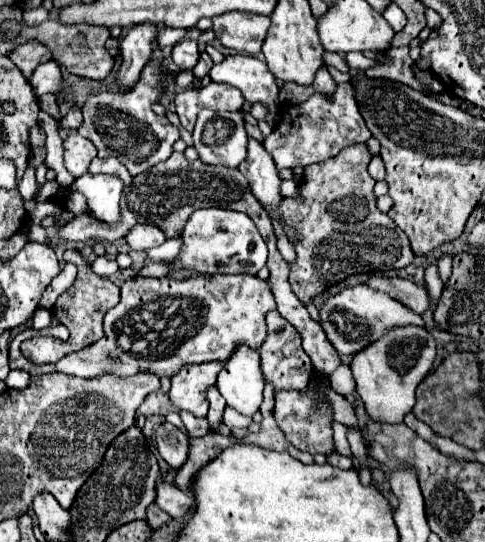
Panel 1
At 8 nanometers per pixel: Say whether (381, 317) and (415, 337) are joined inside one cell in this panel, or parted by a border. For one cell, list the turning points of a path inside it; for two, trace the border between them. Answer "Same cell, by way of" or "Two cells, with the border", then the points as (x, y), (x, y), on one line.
Two cells, with the border (353, 355), (368, 348), (373, 342), (380, 340), (390, 329), (410, 325), (426, 326)

